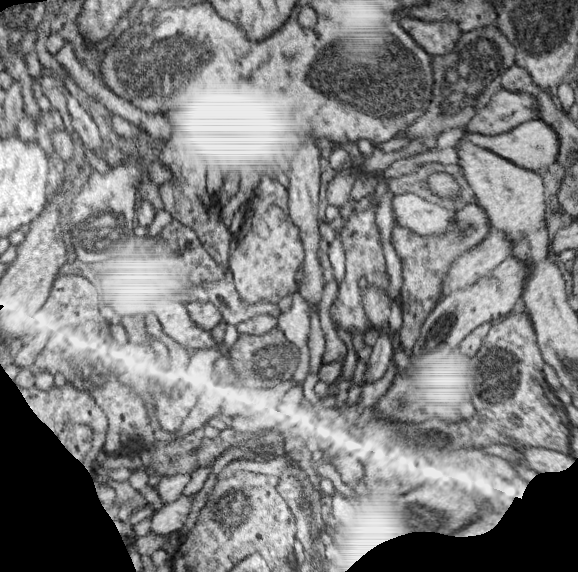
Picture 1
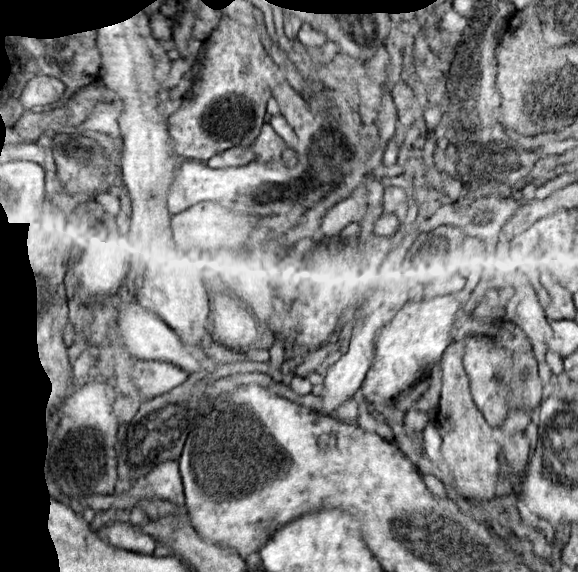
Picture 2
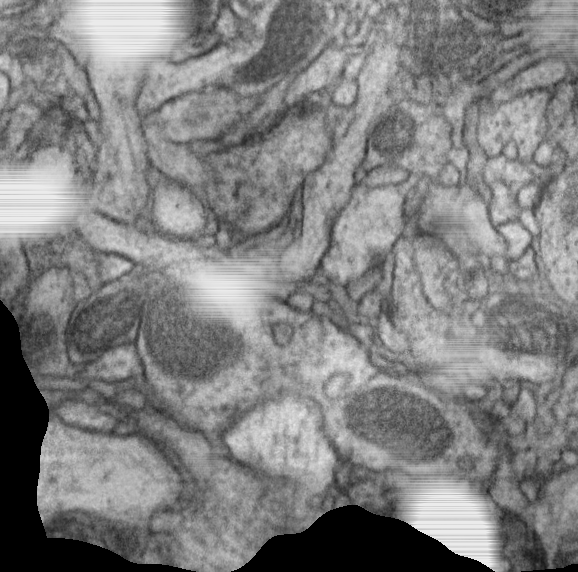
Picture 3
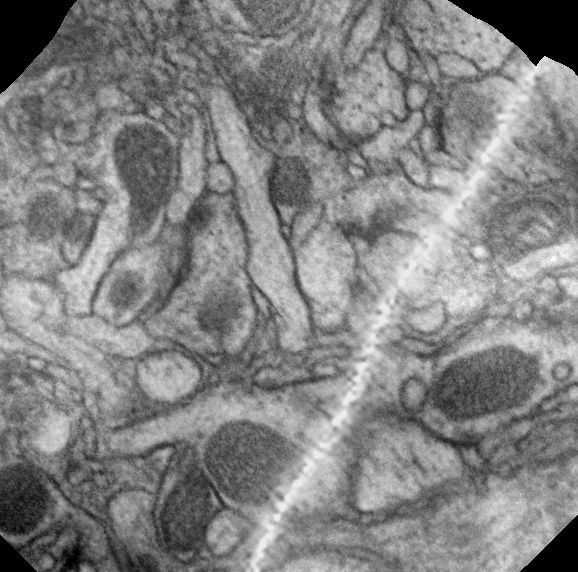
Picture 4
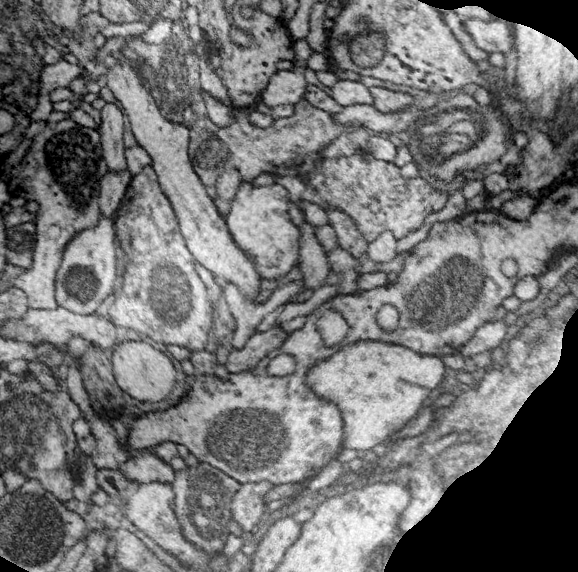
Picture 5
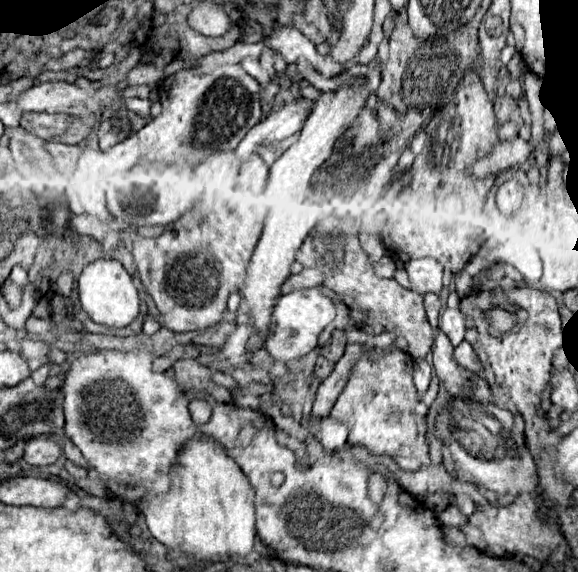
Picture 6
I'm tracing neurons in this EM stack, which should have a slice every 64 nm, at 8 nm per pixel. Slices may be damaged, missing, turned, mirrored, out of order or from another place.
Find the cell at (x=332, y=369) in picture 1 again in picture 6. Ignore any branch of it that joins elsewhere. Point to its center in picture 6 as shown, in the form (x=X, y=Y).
(x=253, y=175)

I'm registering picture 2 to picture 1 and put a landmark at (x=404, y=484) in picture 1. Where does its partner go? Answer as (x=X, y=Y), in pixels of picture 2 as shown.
(x=363, y=71)

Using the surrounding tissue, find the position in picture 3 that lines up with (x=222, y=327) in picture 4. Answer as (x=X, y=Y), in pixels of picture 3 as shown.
(x=250, y=206)

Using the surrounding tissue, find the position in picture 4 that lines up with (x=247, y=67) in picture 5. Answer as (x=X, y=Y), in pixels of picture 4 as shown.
(x=356, y=111)

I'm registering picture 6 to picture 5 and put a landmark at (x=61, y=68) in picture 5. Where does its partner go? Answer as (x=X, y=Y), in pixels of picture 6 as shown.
(x=304, y=47)

